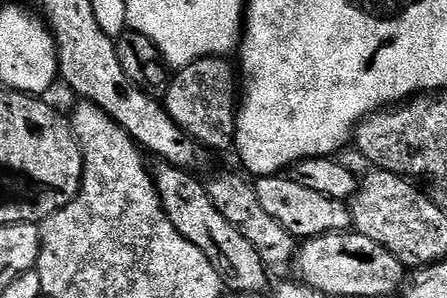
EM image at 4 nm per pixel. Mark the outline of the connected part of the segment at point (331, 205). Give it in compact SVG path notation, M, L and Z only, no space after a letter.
M287 175L256 177L254 184L262 211L266 211L274 223L281 225L294 238L321 237L327 233L342 233L352 229L352 213L345 202L318 195L318 191L310 191L294 183Z

